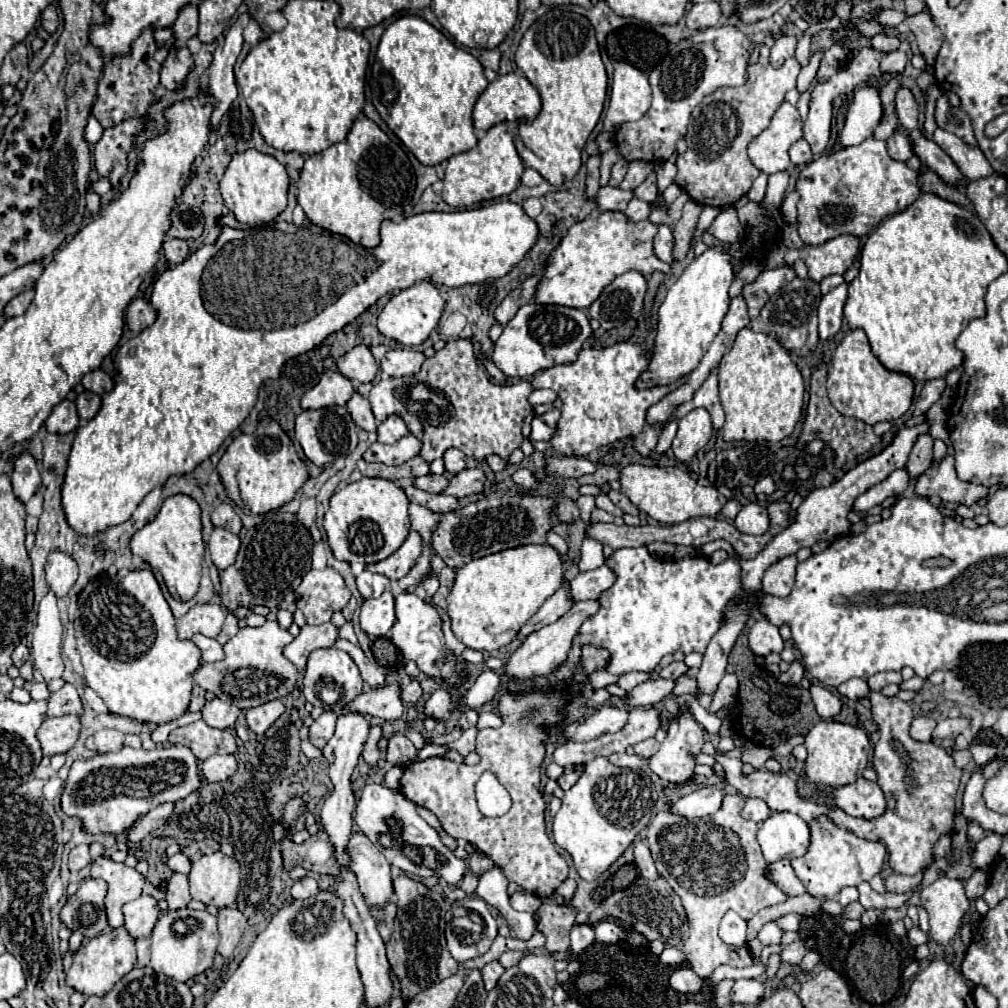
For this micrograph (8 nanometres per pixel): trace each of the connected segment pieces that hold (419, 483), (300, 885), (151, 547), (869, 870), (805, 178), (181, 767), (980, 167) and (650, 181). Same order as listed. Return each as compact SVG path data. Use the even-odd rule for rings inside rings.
M427 474L427 476L421 476L415 480L415 486L425 490L425 492L431 492L431 494L441 494L445 488L447 488L447 478L445 476L435 476L435 474Z
M305 876L305 878L301 878L301 880L297 880L295 884L293 884L293 888L291 888L291 896L293 898L309 898L309 896L313 896L313 894L317 894L319 892L319 886L317 886L317 880L315 878L311 878L311 876Z
M175 494L165 498L159 514L147 522L131 538L131 552L141 556L151 568L159 570L169 594L179 602L189 602L199 588L201 562L203 562L203 536L201 536L201 510L199 504L185 496Z
M823 814L811 822L811 844L807 854L793 858L791 866L811 896L833 898L845 886L859 886L861 882L869 882L875 874L881 874L885 860L887 848L883 842L859 838L847 828L837 826L833 820L829 820L829 816Z
M873 136L863 140L857 146L841 148L833 154L821 154L815 160L811 160L797 178L797 192L799 192L799 204L797 204L797 232L803 240L803 244L823 244L835 236L841 234L853 234L853 236L865 236L869 234L883 218L889 214L909 206L917 196L917 172L909 170L905 162L895 162L887 152L885 140L875 140ZM837 182L845 182L845 186L851 190L849 196L841 196L837 190Z
M123 746L119 752L73 762L61 796L61 810L69 816L79 816L91 834L123 834L149 810L165 802L179 802L199 790L199 786L197 758L189 748L159 746L155 750L133 750Z
M937 128L933 134L933 142L953 158L953 162L957 164L957 168L963 172L967 180L977 180L993 174L993 168L985 160L983 152L977 146L965 144L959 136L953 136L953 132L945 132L943 128Z
M651 172L651 174L647 176L645 184L641 184L639 188L635 188L633 194L635 194L635 198L641 198L641 200L645 200L645 202L655 202L657 196L659 196L659 192L657 192L657 174Z

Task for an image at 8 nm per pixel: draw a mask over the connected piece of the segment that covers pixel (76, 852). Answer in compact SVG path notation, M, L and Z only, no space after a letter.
M81 844L81 846L75 846L69 854L69 870L81 870L85 868L87 864L91 864L91 856L89 856L89 846L87 844Z

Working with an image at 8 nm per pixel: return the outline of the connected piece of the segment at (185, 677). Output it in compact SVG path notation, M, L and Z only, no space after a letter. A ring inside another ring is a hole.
M135 570L119 580L105 580L105 574L101 576L101 580L99 576L91 580L77 600L75 636L77 650L81 654L81 662L85 668L87 686L95 690L99 698L103 698L111 714L127 716L141 724L165 724L181 718L189 710L193 672L201 666L201 652L191 640L177 638L175 618L151 570ZM129 642L137 648L137 654L127 652L125 656L123 652Z

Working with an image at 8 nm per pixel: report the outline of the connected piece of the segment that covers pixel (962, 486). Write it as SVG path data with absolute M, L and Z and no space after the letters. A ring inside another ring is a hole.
M947 454L939 464L933 462L919 478L915 486L915 494L923 498L939 496L943 502L957 502L965 506L977 504L981 498L985 498L989 488L981 484L961 482L955 474L953 456Z

